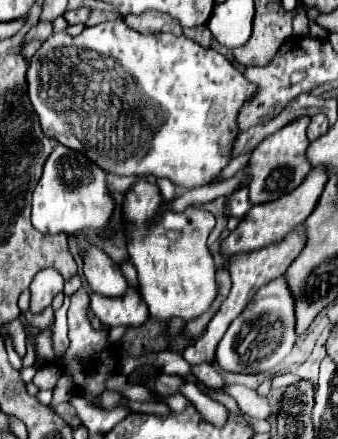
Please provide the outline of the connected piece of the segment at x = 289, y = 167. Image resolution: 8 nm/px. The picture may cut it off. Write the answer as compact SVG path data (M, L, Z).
M297 118L293 120L291 124L287 124L285 128L281 128L279 132L267 136L253 152L251 152L251 158L249 162L245 164L243 170L239 170L235 176L229 180L224 180L209 186L203 186L194 188L187 191L185 194L176 197L173 202L165 203L163 208L169 208L175 210L175 212L183 212L190 205L202 205L213 201L219 196L226 196L226 188L236 188L245 180L249 180L249 202L251 204L265 204L265 202L271 202L271 200L277 200L281 198L283 194L289 194L293 192L303 180L305 176L309 174L311 166L309 162L305 160L305 150L309 146L309 140L305 136L305 128L309 124L309 118Z

